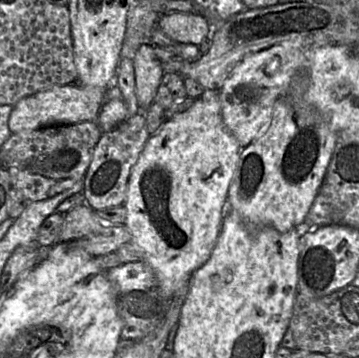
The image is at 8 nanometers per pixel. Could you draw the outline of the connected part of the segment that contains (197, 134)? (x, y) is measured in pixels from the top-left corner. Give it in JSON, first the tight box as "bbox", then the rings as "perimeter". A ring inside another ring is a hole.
{"bbox":[124,90,241,301],"perimeter":[[[205,90],[189,109],[166,121],[156,134],[148,138],[138,161],[132,168],[127,186],[126,199],[124,201],[126,208],[125,226],[132,235],[131,242],[135,243],[142,250],[143,261],[154,271],[161,296],[167,301],[171,300],[183,287],[189,288],[193,274],[206,263],[217,244],[224,213],[228,204],[229,188],[238,166],[241,149],[238,140],[227,128],[223,120],[218,91]]]}

